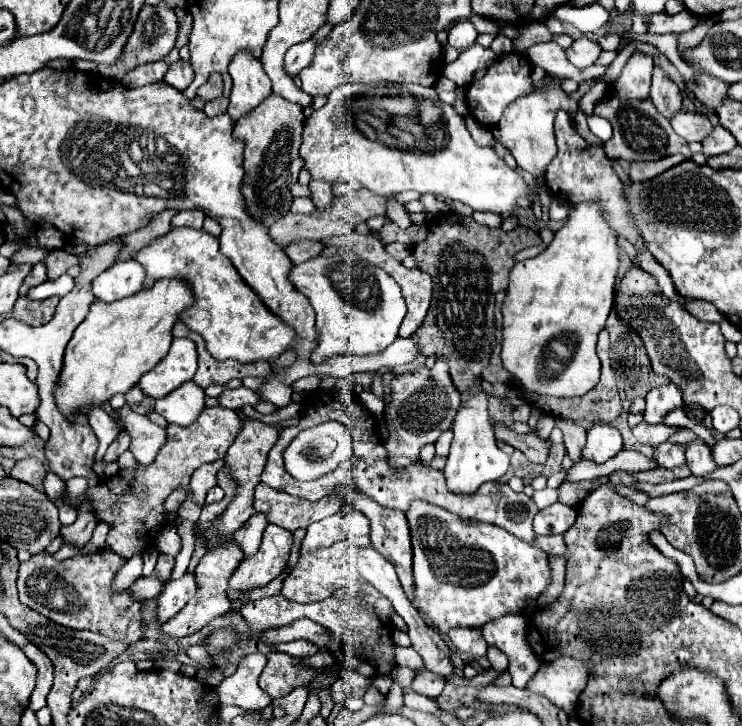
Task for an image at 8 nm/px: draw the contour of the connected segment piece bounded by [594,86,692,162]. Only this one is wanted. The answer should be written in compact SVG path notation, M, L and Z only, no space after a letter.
M610 86L606 90L606 98L602 98L596 106L594 106L594 114L610 120L612 128L614 128L614 136L604 144L604 154L608 158L614 158L614 160L628 160L628 162L634 162L634 160L660 160L668 154L684 154L686 158L690 158L690 150L688 150L688 144L684 138L680 138L666 116L662 116L656 106L652 104L650 98L646 100L626 100L626 98L620 98L618 92L614 90L614 86Z

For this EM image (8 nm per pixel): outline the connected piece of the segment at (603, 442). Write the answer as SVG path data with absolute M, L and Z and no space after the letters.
M596 424L588 430L588 442L582 450L582 458L602 464L616 456L620 450L622 450L620 432L614 426Z

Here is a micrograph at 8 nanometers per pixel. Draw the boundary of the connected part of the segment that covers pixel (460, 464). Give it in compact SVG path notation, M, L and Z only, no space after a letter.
M484 390L472 394L468 400L464 400L458 408L458 414L452 424L454 440L448 456L448 464L444 468L444 476L448 482L448 488L458 494L472 494L482 486L484 482L498 480L508 472L510 456L506 456L498 446L494 438L494 424L490 422L488 414L488 394Z

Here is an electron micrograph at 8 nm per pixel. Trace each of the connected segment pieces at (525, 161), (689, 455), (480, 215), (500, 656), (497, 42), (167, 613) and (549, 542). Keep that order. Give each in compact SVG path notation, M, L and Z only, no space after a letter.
M546 72L546 84L540 86L536 92L526 94L516 98L506 110L502 120L496 124L494 128L494 136L496 140L510 150L510 154L514 156L516 164L530 172L532 176L542 176L546 166L552 162L554 154L556 154L556 140L554 140L554 114L558 110L570 110L570 112L578 112L578 102L570 100L566 92L562 92L560 82L556 76Z
M700 438L692 444L688 444L688 448L686 448L686 466L690 468L692 476L706 476L712 470L716 470L716 462L712 462L710 448Z
M474 212L472 216L474 216L474 220L476 220L478 224L482 224L482 226L500 228L500 224L502 224L502 216L492 214L492 212Z
M488 646L488 650L486 650L486 658L490 660L492 668L498 670L498 672L504 672L504 670L508 668L508 658L506 658L506 654L504 654L502 650L494 648L494 646Z
M498 34L493 40L490 48L498 55L508 54L512 51L512 41L504 34Z
M184 574L178 580L166 582L156 600L158 624L162 626L170 618L174 618L174 614L182 610L182 606L192 598L192 594L196 594L196 580L192 578L192 574Z
M536 536L536 540L540 550L544 550L546 554L566 554L562 536Z

